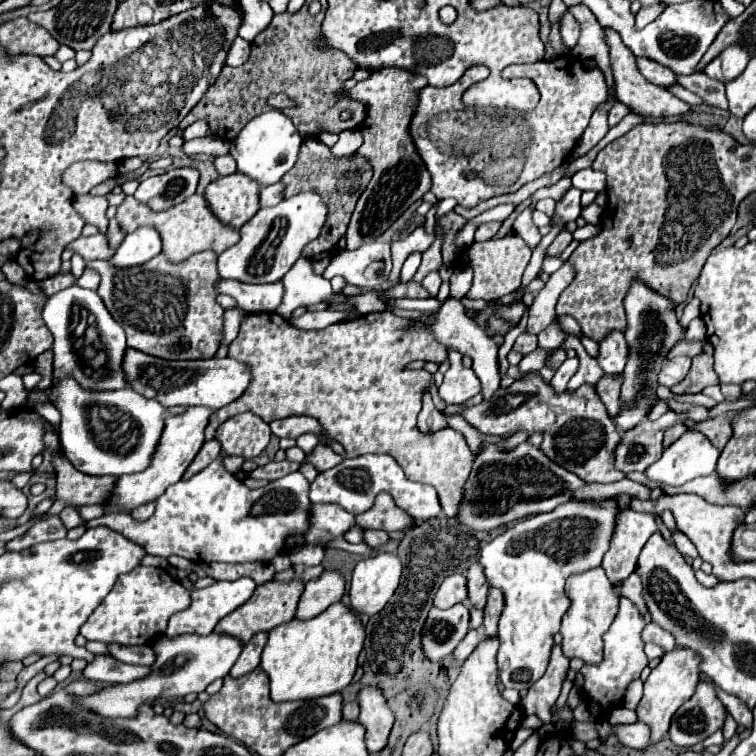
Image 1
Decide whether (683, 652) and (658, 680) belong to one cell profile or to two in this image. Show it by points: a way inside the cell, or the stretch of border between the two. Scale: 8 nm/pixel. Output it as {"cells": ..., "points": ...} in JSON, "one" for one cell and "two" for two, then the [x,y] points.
{"cells":"one","points":[[670,664]]}

